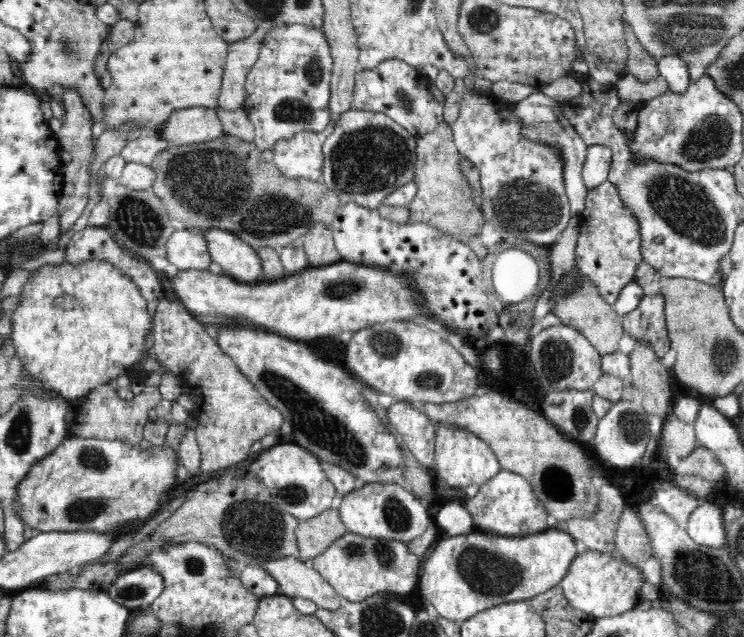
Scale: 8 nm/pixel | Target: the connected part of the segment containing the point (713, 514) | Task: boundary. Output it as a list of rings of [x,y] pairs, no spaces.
[[[699,499],[697,509],[690,513],[686,529],[696,543],[708,548],[720,548],[727,544],[723,509],[716,502]]]

